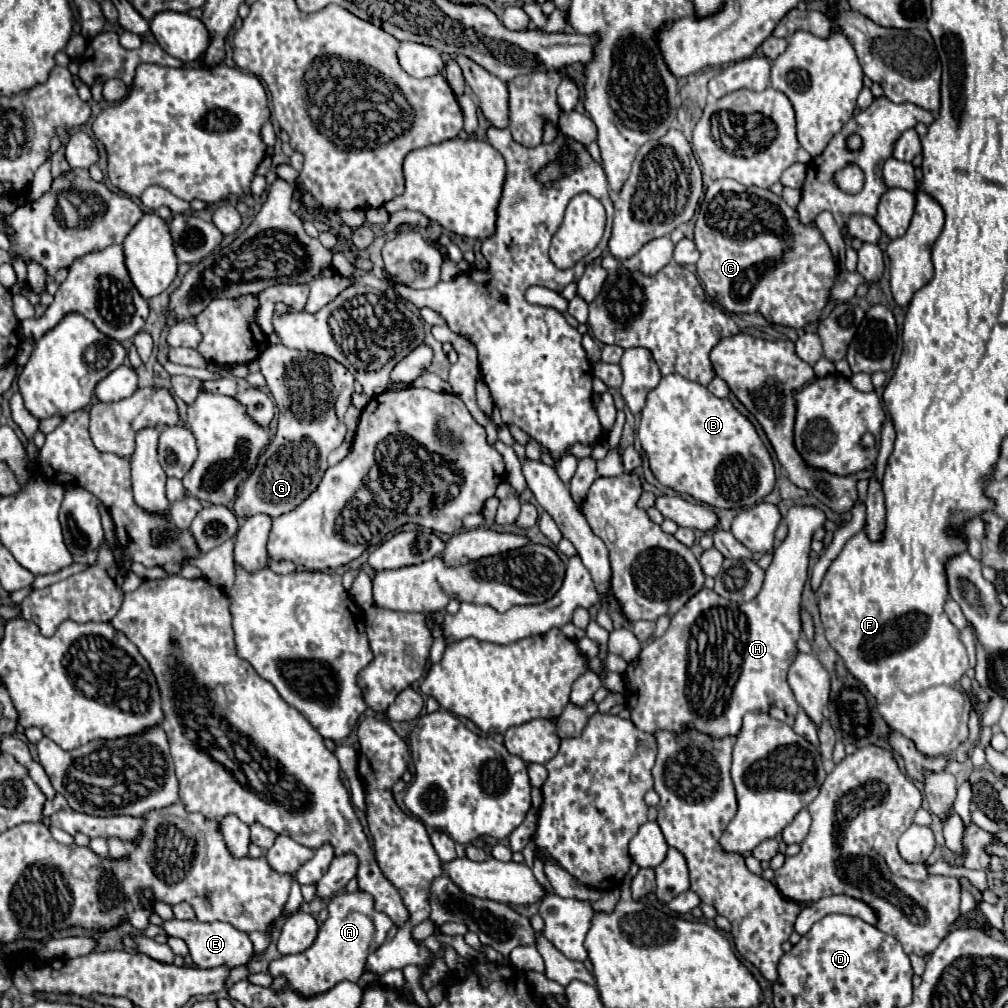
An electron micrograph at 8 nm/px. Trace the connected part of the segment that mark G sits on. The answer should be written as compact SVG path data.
M276 344L260 354L260 372L278 406L278 432L260 456L252 474L240 484L234 500L238 518L268 514L272 518L294 510L320 484L328 454L344 442L344 414L352 404L354 376L330 356L300 352Z

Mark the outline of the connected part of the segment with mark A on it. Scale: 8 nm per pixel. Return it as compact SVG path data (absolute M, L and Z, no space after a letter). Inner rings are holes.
M356 890L356 892L340 892L330 898L328 902L328 920L320 926L318 938L310 948L306 948L300 954L290 954L290 956L280 956L270 964L270 974L280 976L284 974L288 978L288 988L296 988L302 996L312 996L312 992L324 992L324 988L332 988L332 984L338 984L340 980L350 980L358 982L360 976L364 974L364 960L368 954L372 954L382 940L386 940L388 930L392 928L392 920L384 912L376 912L374 908L374 898L368 892ZM370 916L378 916L378 930L374 926L374 920Z

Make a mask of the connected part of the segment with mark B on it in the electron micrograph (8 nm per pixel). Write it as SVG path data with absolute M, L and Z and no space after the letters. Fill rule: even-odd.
M680 374L662 376L660 384L648 392L638 438L648 456L650 470L662 486L668 486L678 494L690 494L694 500L708 506L740 510L758 504L774 488L774 464L752 422L742 416L728 398L716 398L702 384Z

